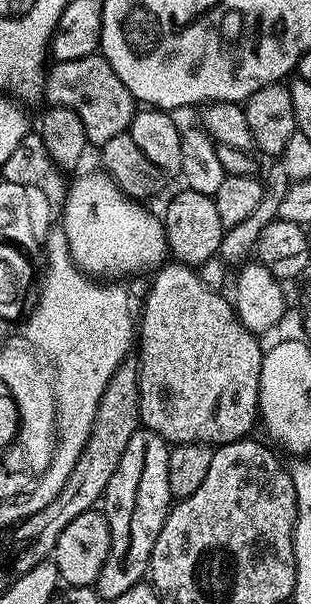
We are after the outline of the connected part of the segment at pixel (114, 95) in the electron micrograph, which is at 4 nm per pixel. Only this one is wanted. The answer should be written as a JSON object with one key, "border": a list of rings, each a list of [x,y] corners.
{"border":[[[79,55],[76,59],[54,61],[44,77],[44,97],[51,106],[74,111],[84,125],[87,142],[94,147],[101,147],[108,139],[127,132],[136,112],[134,96],[101,55]]]}

